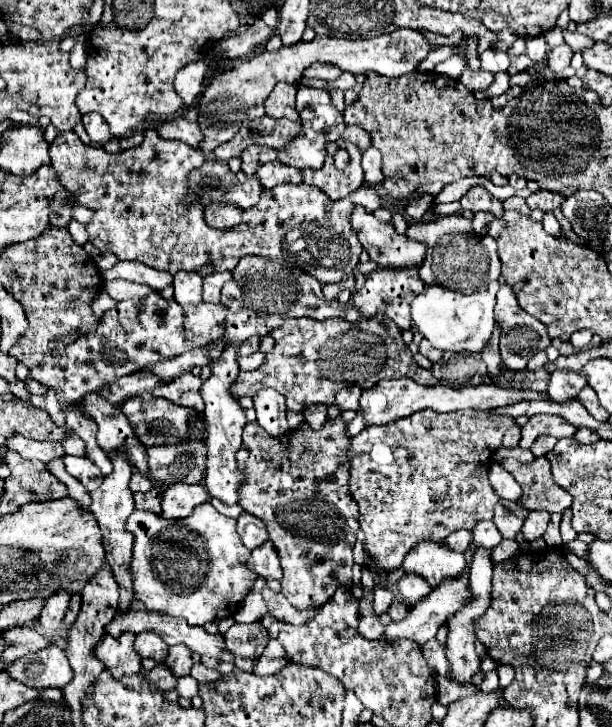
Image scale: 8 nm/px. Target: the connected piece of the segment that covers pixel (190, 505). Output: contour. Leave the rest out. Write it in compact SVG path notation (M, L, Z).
M176 483L162 491L162 515L168 519L184 519L200 503L206 503L208 491L204 485Z

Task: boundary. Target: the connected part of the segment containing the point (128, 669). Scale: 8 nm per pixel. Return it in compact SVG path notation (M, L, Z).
M126 631L120 637L112 637L110 633L104 633L102 639L94 647L94 657L98 657L106 669L116 677L132 675L142 669L140 655L134 651L134 633Z

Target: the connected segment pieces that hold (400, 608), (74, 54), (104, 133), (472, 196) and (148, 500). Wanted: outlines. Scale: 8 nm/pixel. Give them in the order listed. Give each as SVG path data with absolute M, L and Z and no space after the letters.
M392 603L390 605L390 609L388 609L388 615L392 617L392 621L400 621L400 619L404 619L406 615L410 613L410 607L406 605L406 603Z
M76 43L76 45L70 51L70 64L72 65L72 68L84 69L87 58L88 53L86 53L86 45L82 43Z
M86 113L86 115L82 115L82 123L84 123L84 127L86 127L94 145L104 145L112 139L112 135L108 131L108 125L104 123L104 119L100 115Z
M474 185L470 187L470 191L460 199L460 205L462 205L462 211L488 211L492 215L502 215L504 209L502 209L502 203L498 199L494 199L484 187L480 185Z
M152 489L148 493L134 493L134 507L160 513L160 491Z

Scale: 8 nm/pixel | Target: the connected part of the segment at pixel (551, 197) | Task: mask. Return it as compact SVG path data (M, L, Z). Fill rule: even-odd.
M538 189L536 193L532 193L532 195L526 199L526 203L528 203L530 209L540 209L540 211L544 211L544 213L552 213L554 209L562 207L564 197L558 195L558 193L552 193L552 191Z

